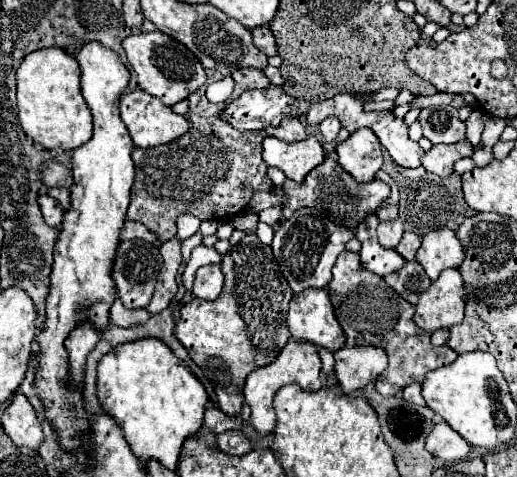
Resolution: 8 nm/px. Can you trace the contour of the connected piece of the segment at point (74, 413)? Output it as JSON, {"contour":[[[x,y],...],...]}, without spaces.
{"contour":[[[85,42],[75,52],[75,60],[81,66],[81,90],[93,114],[95,130],[91,140],[79,146],[71,158],[71,208],[63,216],[61,234],[55,244],[45,330],[37,334],[35,340],[39,344],[37,392],[43,398],[47,410],[45,418],[57,430],[61,446],[65,450],[81,452],[83,448],[79,436],[87,432],[87,420],[85,416],[79,416],[85,414],[81,390],[69,392],[63,386],[63,382],[67,380],[67,352],[63,342],[79,322],[89,320],[101,330],[109,326],[109,308],[115,300],[115,282],[111,280],[111,268],[119,244],[119,230],[125,222],[131,186],[135,180],[135,168],[131,160],[135,144],[119,116],[119,98],[129,84],[127,66],[111,48],[101,42]]]}

